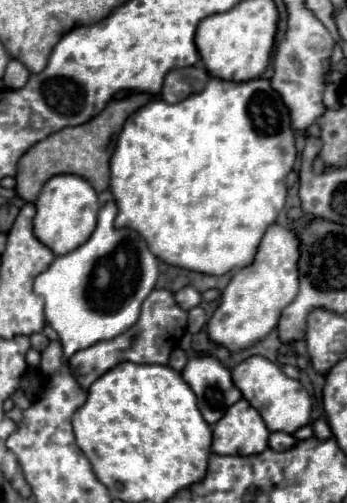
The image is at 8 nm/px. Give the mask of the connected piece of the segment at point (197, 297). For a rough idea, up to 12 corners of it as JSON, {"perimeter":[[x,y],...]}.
{"perimeter":[[183,287],[175,293],[181,309],[189,311],[201,301],[195,287]]}

